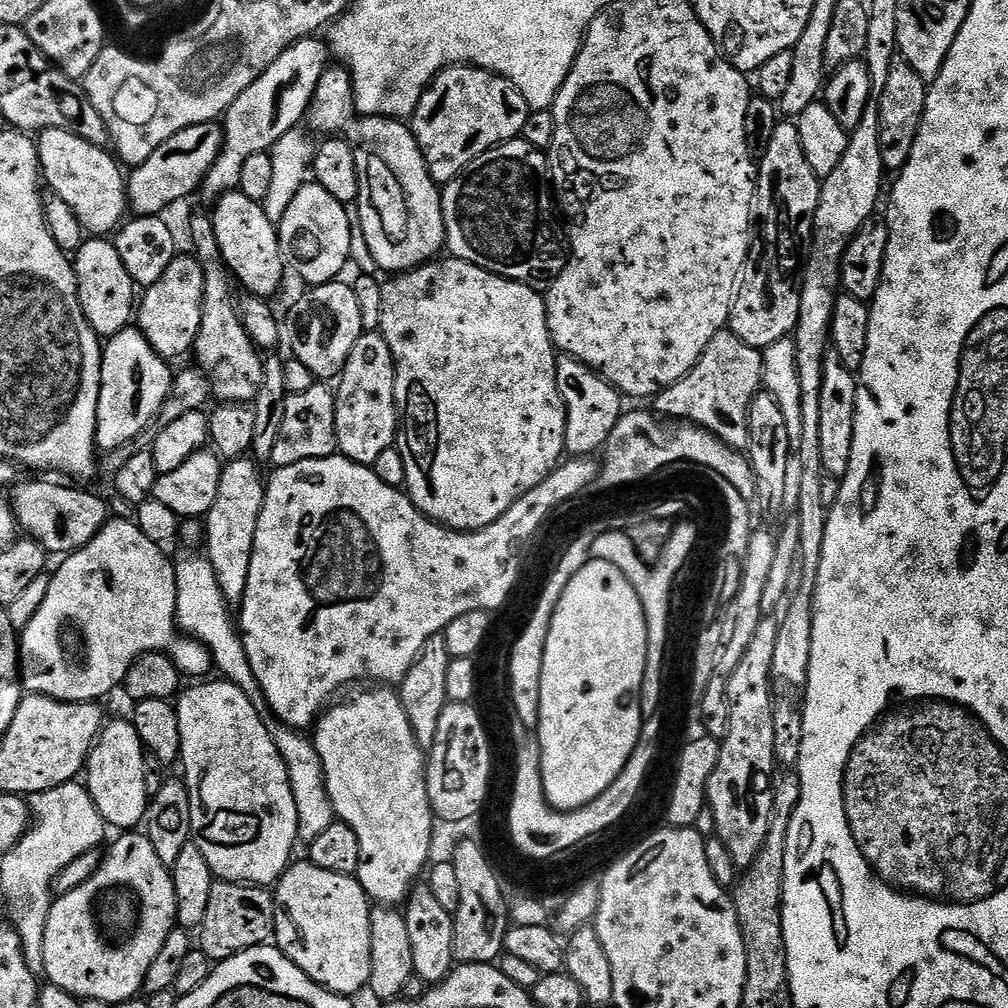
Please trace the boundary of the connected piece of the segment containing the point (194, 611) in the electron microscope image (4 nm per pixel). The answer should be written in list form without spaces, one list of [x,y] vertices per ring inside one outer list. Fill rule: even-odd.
[[[207,555],[184,556],[175,561],[176,566],[176,622],[179,631],[185,637],[197,640],[199,644],[208,647],[212,655],[215,671],[223,679],[230,681],[246,698],[250,698],[250,706],[258,710],[274,746],[278,746],[278,754],[282,754],[282,762],[286,762],[286,770],[290,778],[290,786],[294,790],[294,806],[298,806],[299,839],[311,842],[334,822],[332,803],[324,785],[324,771],[322,762],[316,753],[316,745],[307,735],[301,734],[295,728],[287,728],[268,709],[266,694],[262,694],[262,686],[258,686],[258,678],[254,678],[254,670],[250,670],[250,658],[246,658],[246,650],[241,633],[234,623],[234,616],[230,613],[230,605],[218,590],[218,578],[214,578],[214,570],[210,566]]]

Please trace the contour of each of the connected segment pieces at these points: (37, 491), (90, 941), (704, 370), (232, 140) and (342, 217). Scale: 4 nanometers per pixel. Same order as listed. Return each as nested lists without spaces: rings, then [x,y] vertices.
[[[34,480],[30,484],[17,483],[11,489],[10,503],[21,533],[37,540],[40,547],[49,554],[71,554],[86,546],[108,523],[108,504],[92,492],[83,492],[83,487],[63,488],[60,484],[47,484],[44,480]]]
[[[132,830],[121,836],[124,837],[121,840],[113,842],[108,856],[106,852],[106,855],[100,861],[100,869],[90,879],[82,882],[82,886],[57,895],[53,899],[52,909],[46,918],[46,942],[42,946],[42,954],[44,955],[43,975],[45,977],[48,976],[47,983],[51,987],[66,990],[71,996],[77,997],[80,1000],[98,998],[102,1002],[109,1004],[109,1006],[115,1006],[118,1002],[131,1000],[141,995],[144,979],[146,978],[146,970],[150,970],[150,965],[154,962],[154,958],[158,958],[158,950],[162,950],[166,938],[170,935],[173,928],[177,927],[176,895],[174,894],[174,882],[172,881],[169,865],[164,864],[162,858],[158,858],[158,853],[154,851],[154,846],[150,842],[148,835]]]
[[[731,330],[717,332],[699,362],[679,382],[655,397],[655,411],[661,417],[691,422],[709,430],[721,430],[727,424],[743,425],[752,397],[761,391],[763,375],[761,349],[746,346]]]
[[[309,38],[291,44],[257,80],[228,107],[222,117],[224,145],[202,185],[202,192],[219,198],[239,189],[242,166],[250,154],[268,152],[287,132],[305,119],[315,98],[315,88],[330,64],[330,54],[323,39]]]
[[[306,182],[296,191],[286,214],[280,219],[280,252],[284,263],[305,280],[305,285],[330,284],[348,264],[352,252],[354,224],[348,221],[349,209],[334,194],[315,182]]]

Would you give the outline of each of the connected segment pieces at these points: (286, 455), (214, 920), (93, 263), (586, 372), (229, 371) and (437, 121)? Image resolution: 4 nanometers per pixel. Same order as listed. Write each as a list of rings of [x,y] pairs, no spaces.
[[[324,382],[310,386],[310,390],[302,390],[302,394],[289,395],[286,402],[286,414],[282,417],[282,431],[278,434],[278,442],[274,442],[271,463],[276,468],[294,466],[298,462],[306,462],[314,458],[326,458],[337,455],[336,447],[336,394]]]
[[[213,883],[210,902],[206,906],[206,918],[198,929],[198,948],[212,962],[228,960],[231,956],[267,944],[276,935],[276,902],[273,893],[264,886],[247,884]]]
[[[108,238],[85,239],[82,247],[74,253],[74,267],[82,314],[86,314],[86,322],[90,322],[96,335],[101,338],[111,338],[118,335],[124,328],[129,327],[133,323],[134,313],[138,308],[138,285],[130,278],[130,274],[126,274],[126,266],[122,266],[122,258],[118,258],[115,243]]]
[[[571,358],[556,361],[556,385],[558,394],[564,399],[568,425],[566,426],[565,453],[572,458],[588,458],[607,445],[610,430],[619,422],[622,415],[620,408],[621,393],[599,372],[593,372],[586,364]]]
[[[207,213],[191,218],[190,240],[194,246],[193,255],[203,268],[204,280],[203,320],[194,349],[197,367],[209,380],[209,391],[215,399],[218,398],[219,403],[251,403],[255,401],[261,386],[263,359],[241,324],[236,298],[232,296],[232,278],[221,258],[217,234]]]
[[[445,68],[422,94],[410,127],[429,174],[437,185],[453,180],[474,158],[486,154],[505,140],[514,140],[526,126],[530,109],[526,98],[510,81],[484,68]]]

